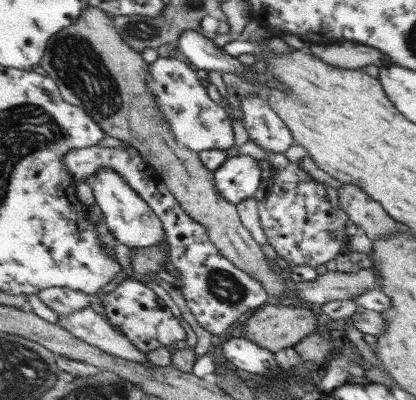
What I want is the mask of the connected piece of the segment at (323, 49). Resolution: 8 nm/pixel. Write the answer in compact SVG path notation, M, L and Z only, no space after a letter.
M344 42L339 44L312 44L306 49L323 62L342 69L359 70L364 65L390 64L389 57L374 46Z

